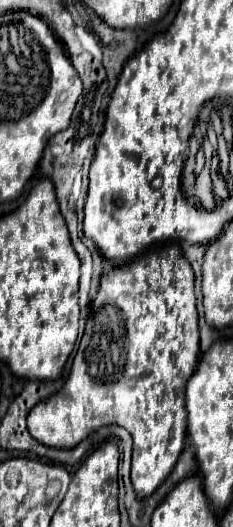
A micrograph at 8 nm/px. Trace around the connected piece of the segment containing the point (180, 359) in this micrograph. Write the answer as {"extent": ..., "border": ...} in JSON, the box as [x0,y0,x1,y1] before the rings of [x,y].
{"extent":[27,245,199,497],"border":[[[165,245],[165,247],[153,247],[147,253],[139,255],[137,259],[133,259],[127,265],[121,267],[113,267],[107,275],[101,277],[101,287],[97,297],[93,299],[91,305],[91,315],[87,319],[87,327],[85,327],[85,335],[81,339],[79,351],[75,355],[73,367],[71,367],[71,375],[67,379],[67,383],[63,385],[63,389],[57,395],[51,395],[47,401],[35,405],[35,409],[31,409],[29,417],[27,417],[27,425],[29,425],[29,433],[31,437],[35,437],[39,443],[47,445],[47,447],[55,447],[55,449],[73,449],[77,447],[87,435],[91,435],[93,431],[97,431],[103,425],[121,425],[125,427],[131,437],[133,437],[133,463],[131,463],[131,481],[135,487],[137,497],[149,497],[153,495],[153,491],[167,479],[167,475],[171,473],[171,469],[175,467],[183,445],[185,445],[185,409],[183,409],[183,389],[187,379],[193,375],[197,361],[199,361],[199,329],[197,329],[197,309],[195,309],[195,289],[193,289],[195,277],[193,277],[193,269],[189,265],[189,261],[183,257],[181,247],[179,245]]]}

